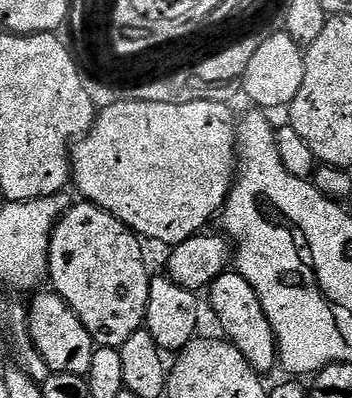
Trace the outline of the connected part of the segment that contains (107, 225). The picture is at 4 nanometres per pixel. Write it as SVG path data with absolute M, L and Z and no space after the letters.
M78 201L75 207L74 204L67 206L66 210L62 212L62 218L58 220L58 224L50 235L49 282L51 284L54 282L53 290L76 313L76 317L80 317L84 329L88 329L88 333L94 338L94 342L98 347L120 348L124 345L124 341L128 341L128 337L132 337L132 333L143 330L146 322L146 310L148 309L148 297L150 296L152 271L146 268L146 255L142 252L142 246L144 246L143 240L135 235L130 228L123 225L115 215L100 209L95 203L87 203L85 201Z

